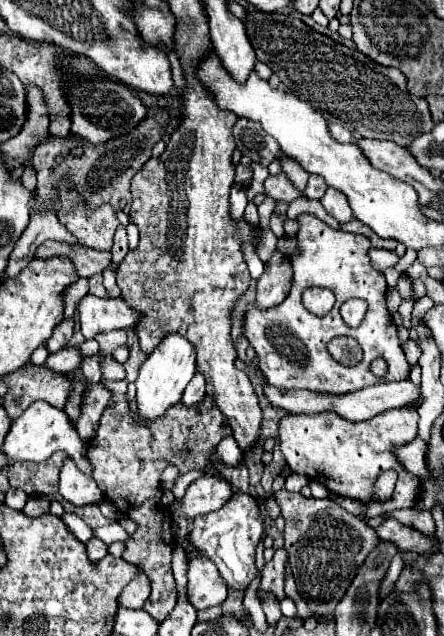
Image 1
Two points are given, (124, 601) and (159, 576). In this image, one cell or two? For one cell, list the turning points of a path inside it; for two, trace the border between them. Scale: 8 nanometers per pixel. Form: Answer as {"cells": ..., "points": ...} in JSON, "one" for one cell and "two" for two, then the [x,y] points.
{"cells":"two","points":[[137,566],[142,566],[142,568],[146,571],[147,577],[150,579],[151,582],[151,594],[148,598],[148,601],[144,604],[144,609]]}

